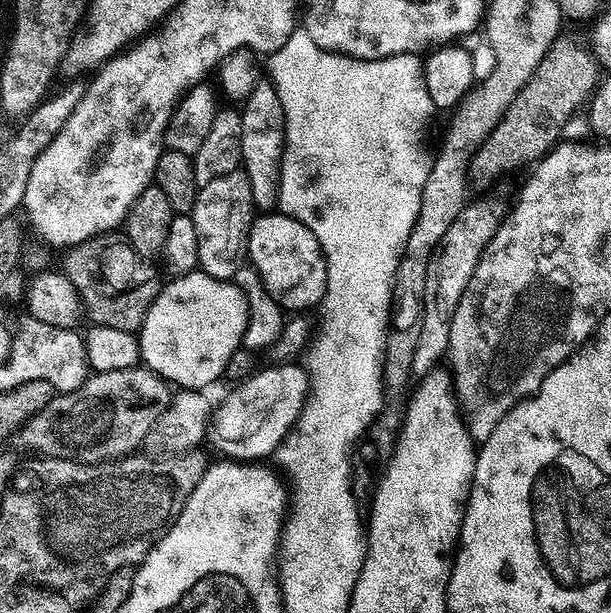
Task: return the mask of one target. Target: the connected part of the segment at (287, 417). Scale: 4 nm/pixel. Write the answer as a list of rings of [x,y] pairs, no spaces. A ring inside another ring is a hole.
[[[287,363],[284,367],[258,370],[238,384],[220,407],[218,404],[214,408],[209,435],[215,438],[215,447],[223,454],[220,456],[231,461],[263,461],[282,444],[309,402],[309,375],[299,367]]]

